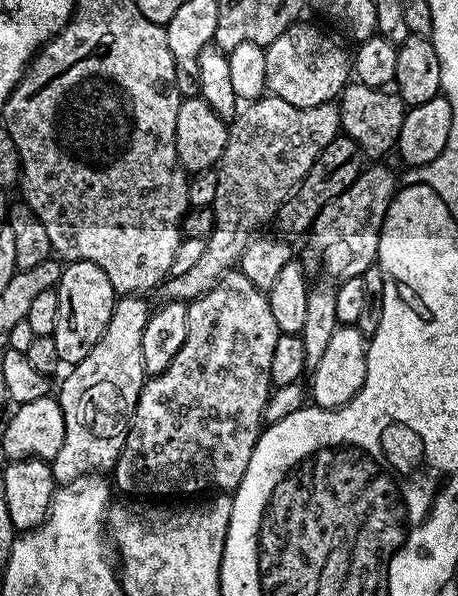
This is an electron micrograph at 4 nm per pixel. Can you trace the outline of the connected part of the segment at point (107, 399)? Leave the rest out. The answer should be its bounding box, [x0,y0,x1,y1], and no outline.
[51,294,151,486]

